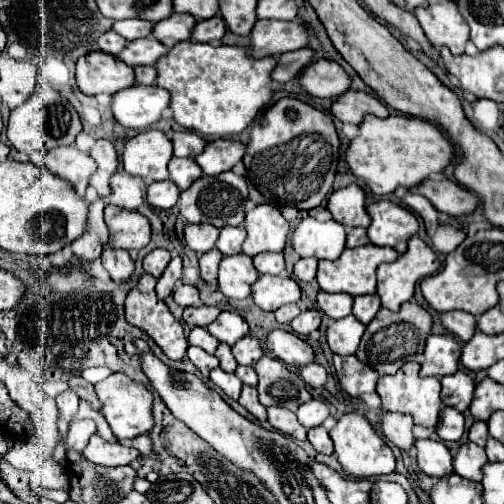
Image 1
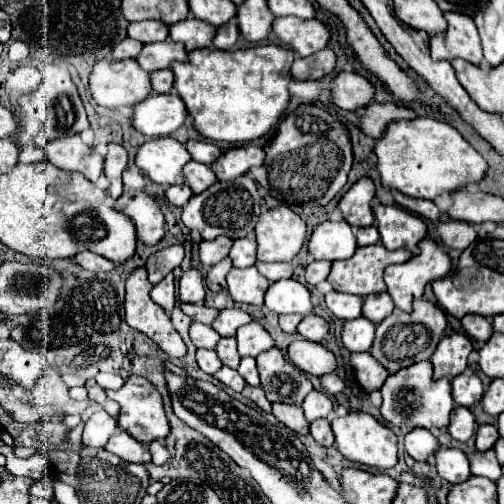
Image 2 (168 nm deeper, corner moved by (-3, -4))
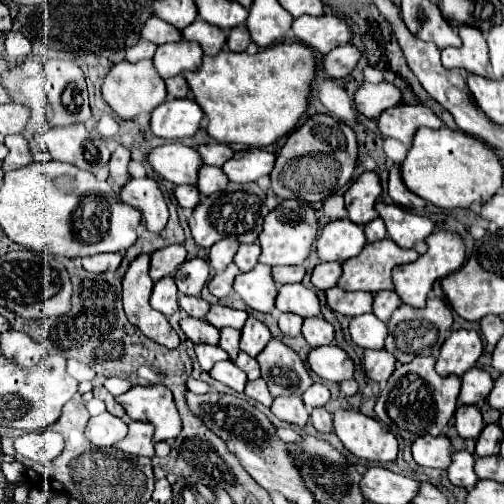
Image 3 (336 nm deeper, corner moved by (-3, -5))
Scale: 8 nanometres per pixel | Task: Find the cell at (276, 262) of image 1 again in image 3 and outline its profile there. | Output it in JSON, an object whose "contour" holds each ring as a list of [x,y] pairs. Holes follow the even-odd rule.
{"contour":[[[295,265],[295,267],[273,267],[273,279],[277,285],[285,285],[285,283],[301,283],[305,275],[305,267],[303,265]]]}

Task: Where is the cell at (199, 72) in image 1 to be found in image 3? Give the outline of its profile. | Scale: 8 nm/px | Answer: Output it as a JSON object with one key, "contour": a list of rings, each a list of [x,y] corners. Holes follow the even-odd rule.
{"contour":[[[299,41],[277,43],[257,51],[255,55],[231,53],[223,49],[213,57],[203,57],[201,69],[185,71],[183,75],[189,83],[193,101],[205,111],[209,137],[227,145],[241,143],[241,145],[253,145],[253,147],[267,147],[275,143],[279,137],[291,133],[299,117],[305,113],[309,85],[315,77],[315,59],[313,59],[313,51]]]}

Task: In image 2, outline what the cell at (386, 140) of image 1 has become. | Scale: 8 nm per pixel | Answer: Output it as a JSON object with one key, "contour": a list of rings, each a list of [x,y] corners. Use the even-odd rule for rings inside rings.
{"contour":[[[433,118],[391,122],[383,138],[375,144],[375,156],[385,186],[425,200],[435,200],[439,194],[455,192],[467,184],[477,184],[489,170],[485,158],[453,126]]]}

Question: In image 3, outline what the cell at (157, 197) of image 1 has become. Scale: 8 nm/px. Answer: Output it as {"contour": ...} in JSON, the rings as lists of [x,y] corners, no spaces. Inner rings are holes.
{"contour":[[[185,185],[185,187],[175,187],[175,199],[183,209],[193,209],[199,203],[201,195],[195,185]]]}

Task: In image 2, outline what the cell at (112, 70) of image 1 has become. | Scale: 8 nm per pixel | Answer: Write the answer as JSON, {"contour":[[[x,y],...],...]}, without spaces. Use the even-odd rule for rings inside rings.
{"contour":[[[101,60],[93,68],[93,74],[89,78],[89,86],[91,86],[93,100],[105,108],[135,106],[137,102],[145,100],[153,90],[149,84],[149,72],[141,70],[137,60]]]}

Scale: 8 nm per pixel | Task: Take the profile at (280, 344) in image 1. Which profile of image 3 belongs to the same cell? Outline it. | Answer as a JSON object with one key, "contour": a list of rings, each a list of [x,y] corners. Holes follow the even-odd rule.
{"contour":[[[323,345],[309,351],[307,365],[325,381],[345,381],[353,377],[353,361],[337,345]]]}

